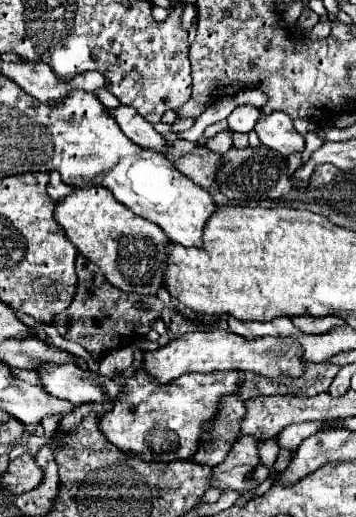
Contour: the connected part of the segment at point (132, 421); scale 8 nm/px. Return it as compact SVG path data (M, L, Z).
M136 371L124 381L114 407L100 417L100 431L114 447L144 461L168 463L190 459L198 449L204 423L214 419L222 395L238 391L240 377L240 371L216 371L208 375L188 373L164 385L156 383L146 371Z

